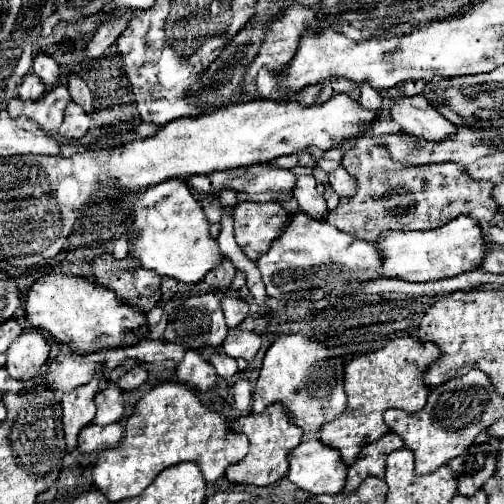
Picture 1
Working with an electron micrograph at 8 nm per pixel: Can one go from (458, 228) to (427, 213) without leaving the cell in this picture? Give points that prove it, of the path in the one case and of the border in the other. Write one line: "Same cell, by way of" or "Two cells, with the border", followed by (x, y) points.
Two cells, with the border (418, 231), (437, 229), (437, 227), (445, 226), (445, 223), (449, 223), (449, 221), (453, 221), (453, 219), (461, 215), (466, 215), (477, 221)

